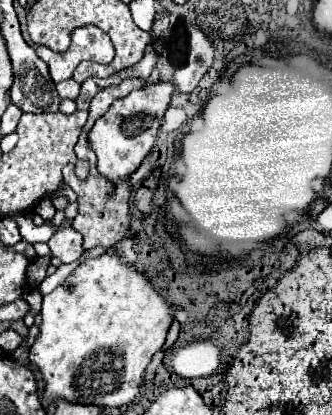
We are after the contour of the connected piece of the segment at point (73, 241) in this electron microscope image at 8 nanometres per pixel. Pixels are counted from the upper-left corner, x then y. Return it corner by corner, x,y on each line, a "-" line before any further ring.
66,227
66,229
60,229
50,241
50,251
54,257
58,257
62,263
72,263
76,261
84,249
82,249
82,235
72,229
72,227

